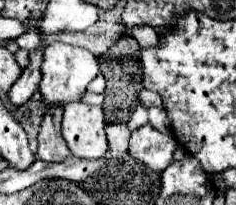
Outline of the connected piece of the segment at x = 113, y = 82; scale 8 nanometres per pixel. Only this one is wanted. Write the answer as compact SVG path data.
M101 57L99 67L107 79L107 87L103 91L105 117L109 123L127 123L139 105L137 93L141 91L141 65L133 57Z

